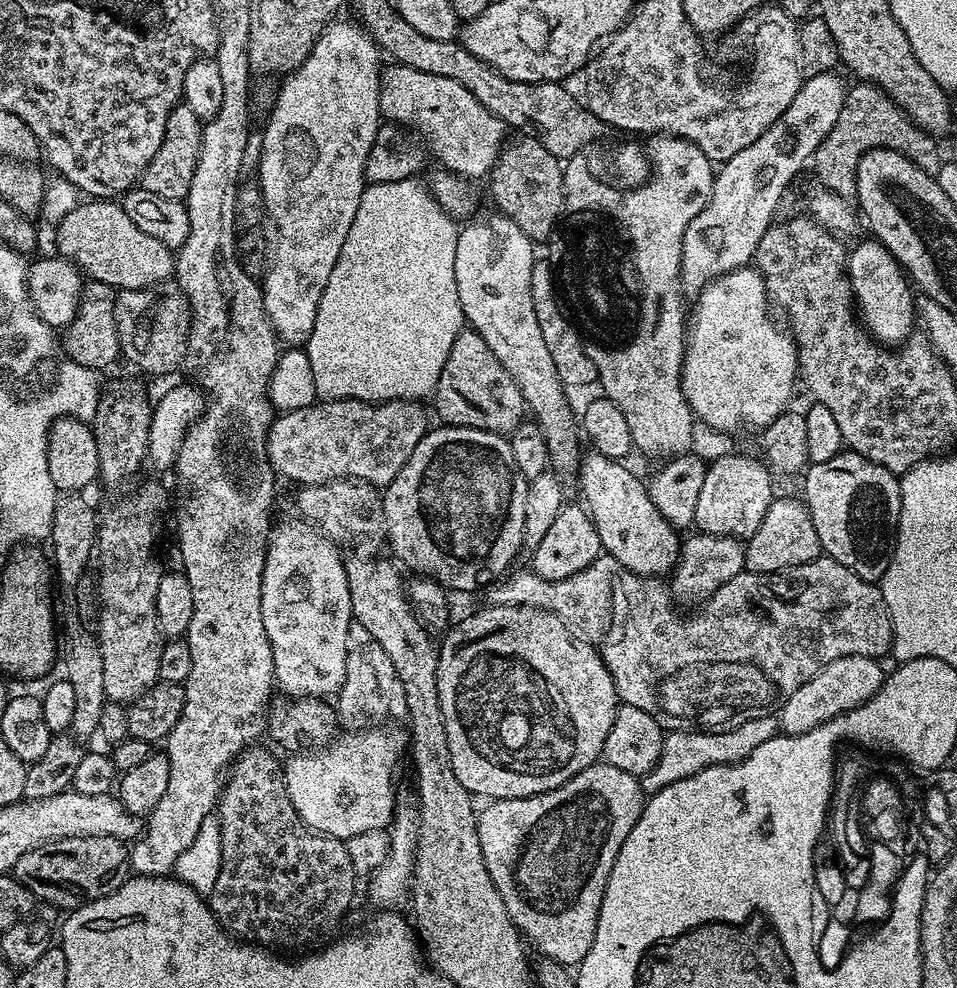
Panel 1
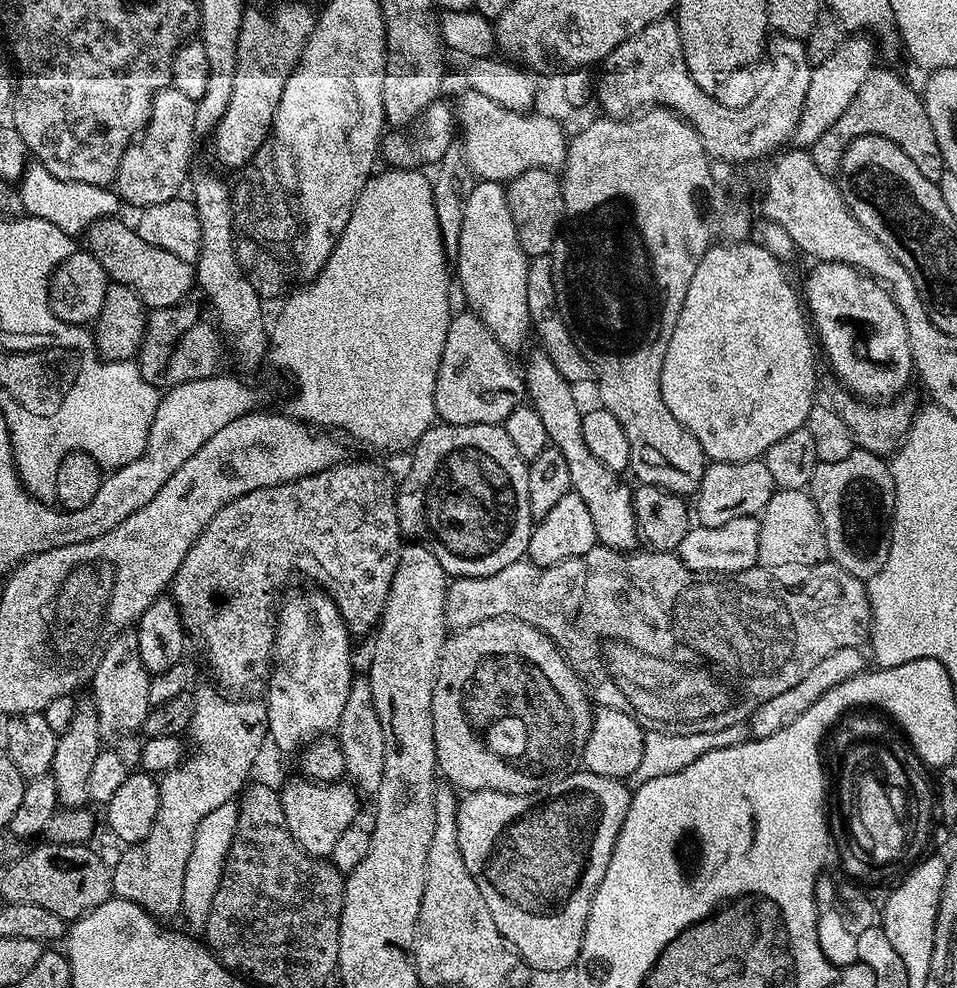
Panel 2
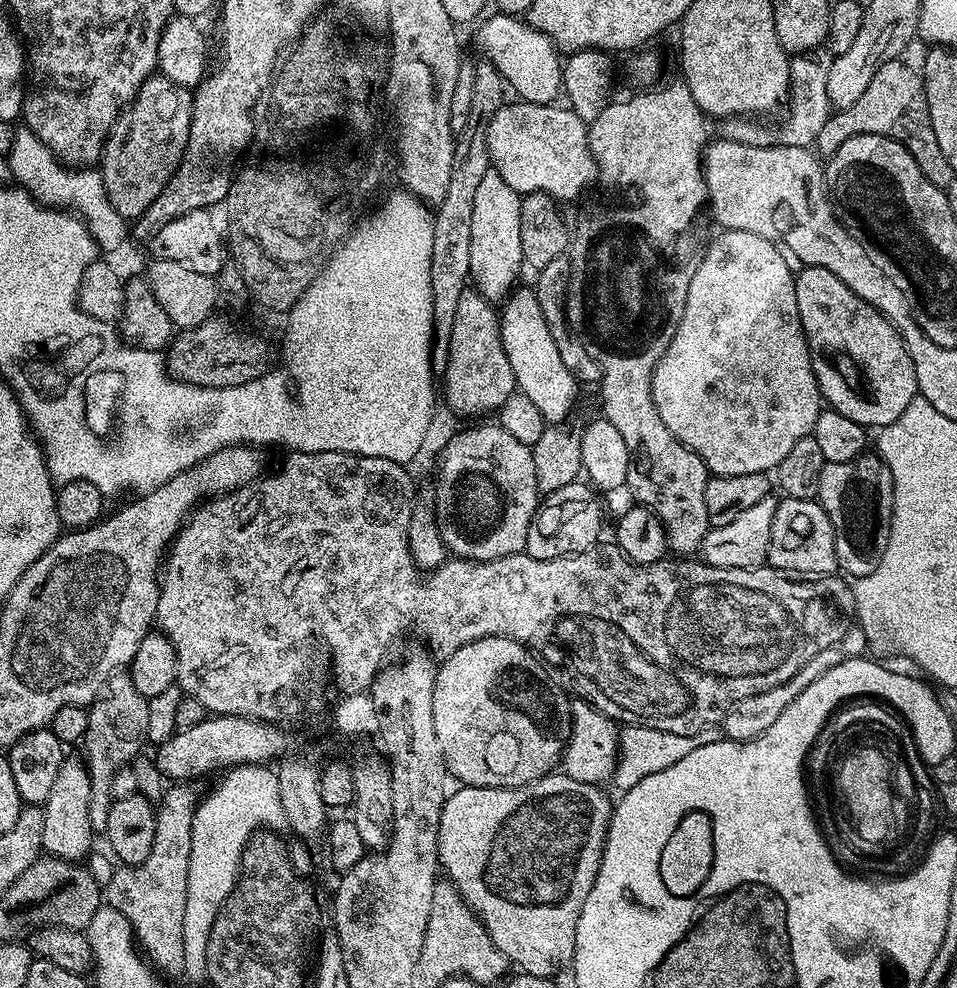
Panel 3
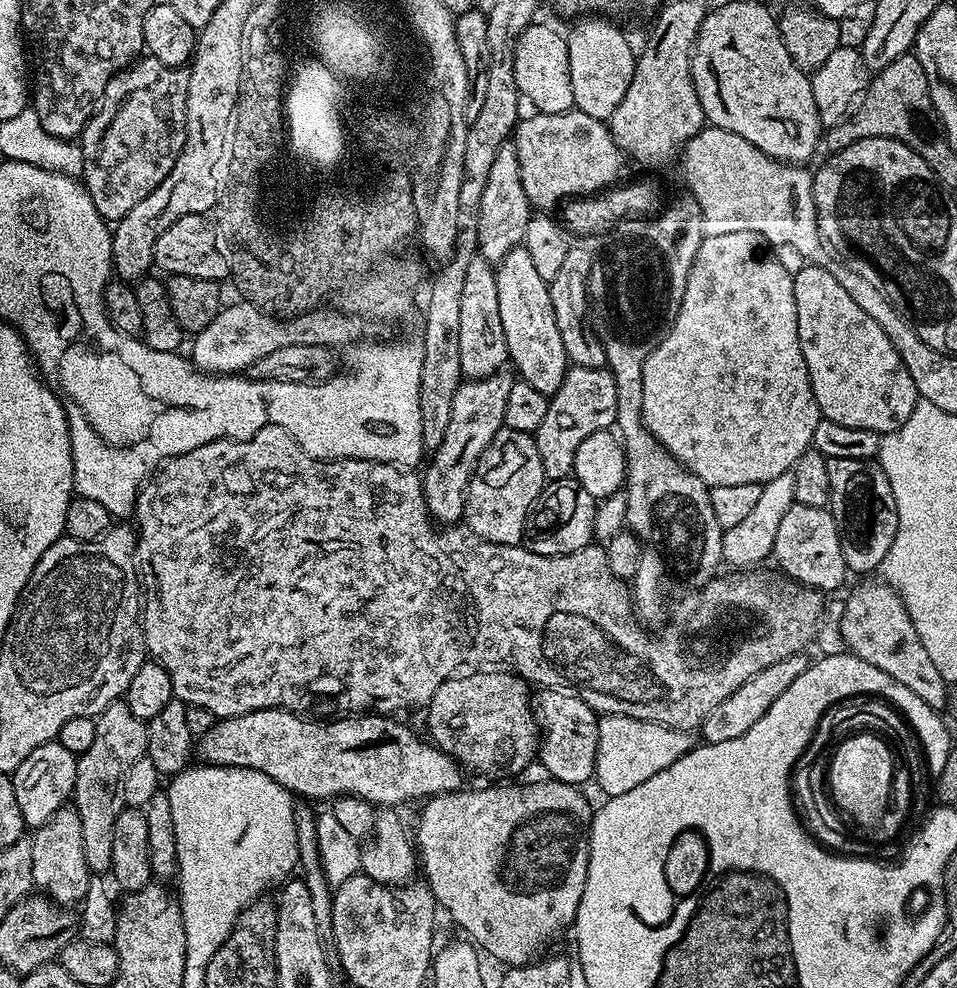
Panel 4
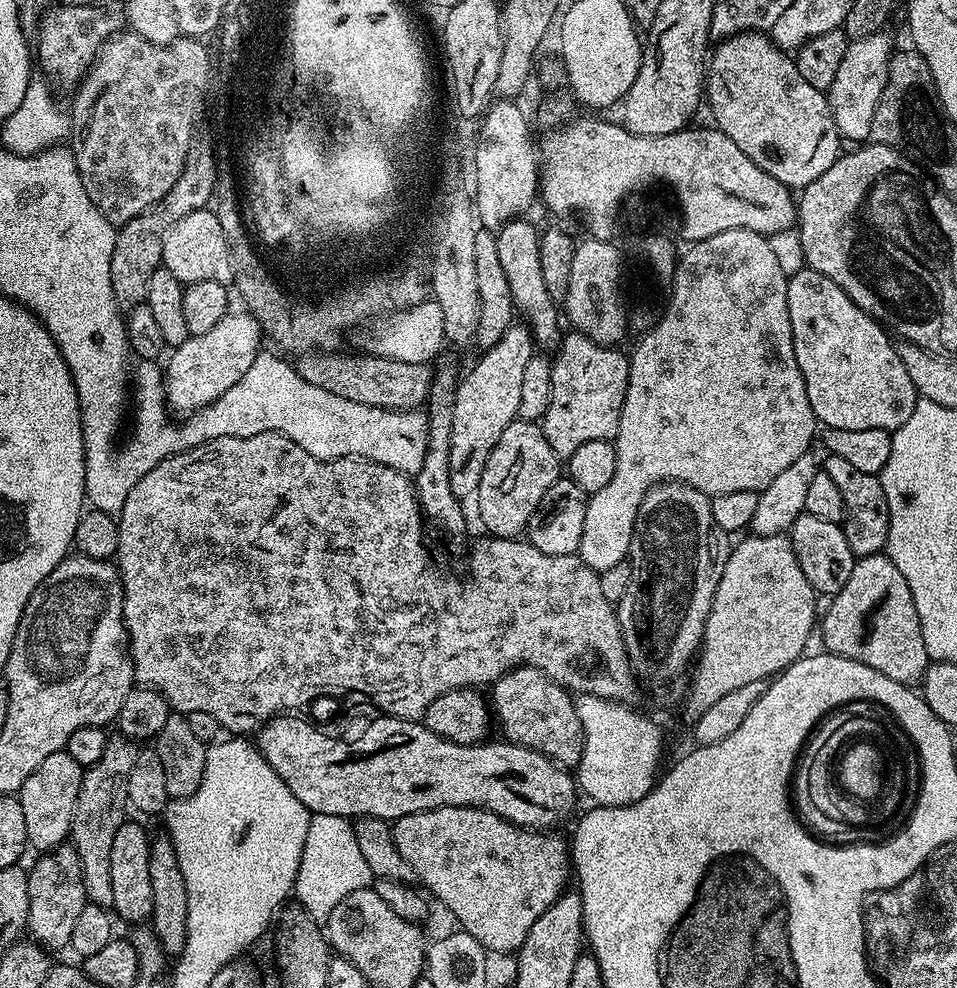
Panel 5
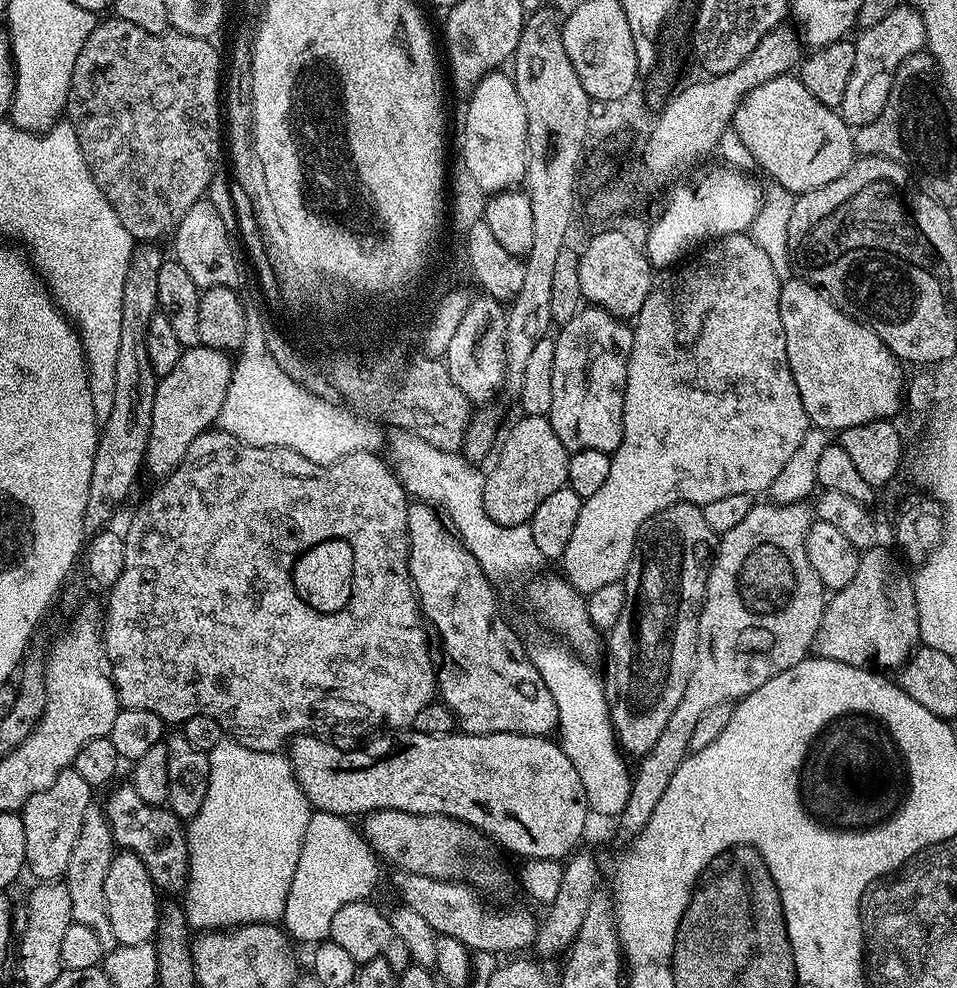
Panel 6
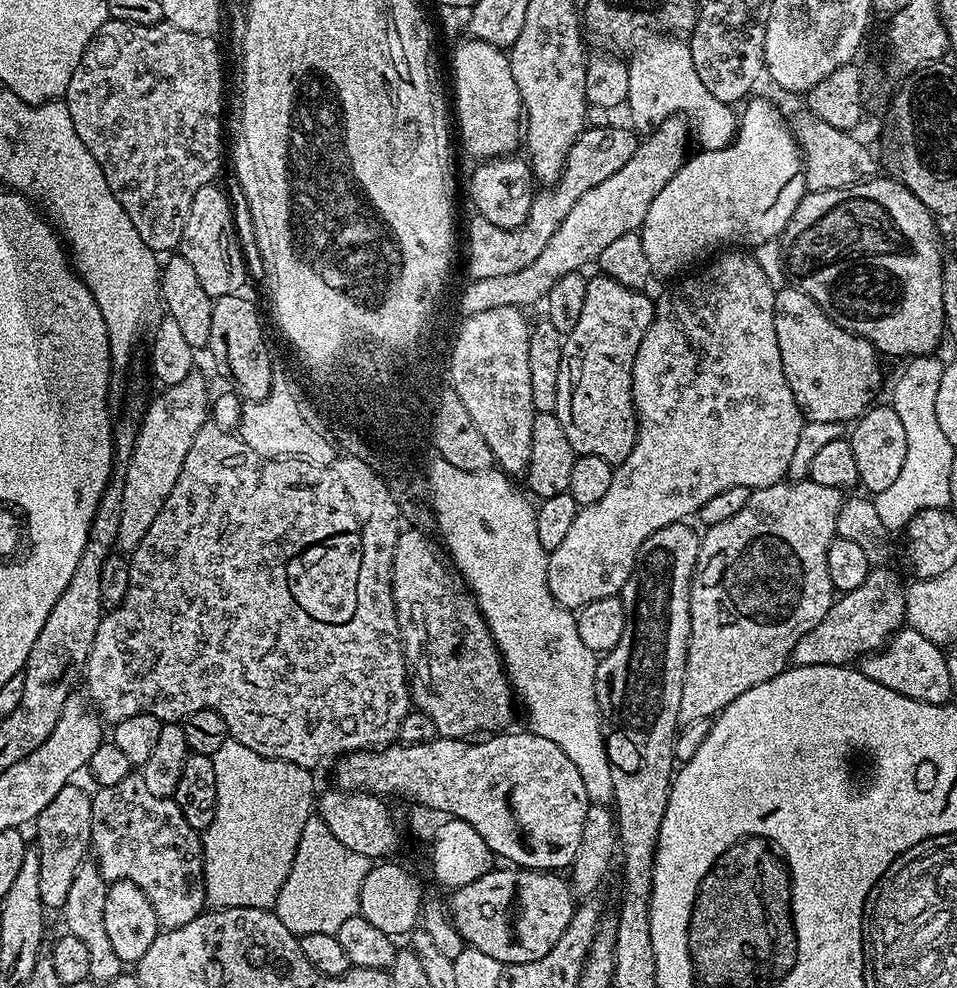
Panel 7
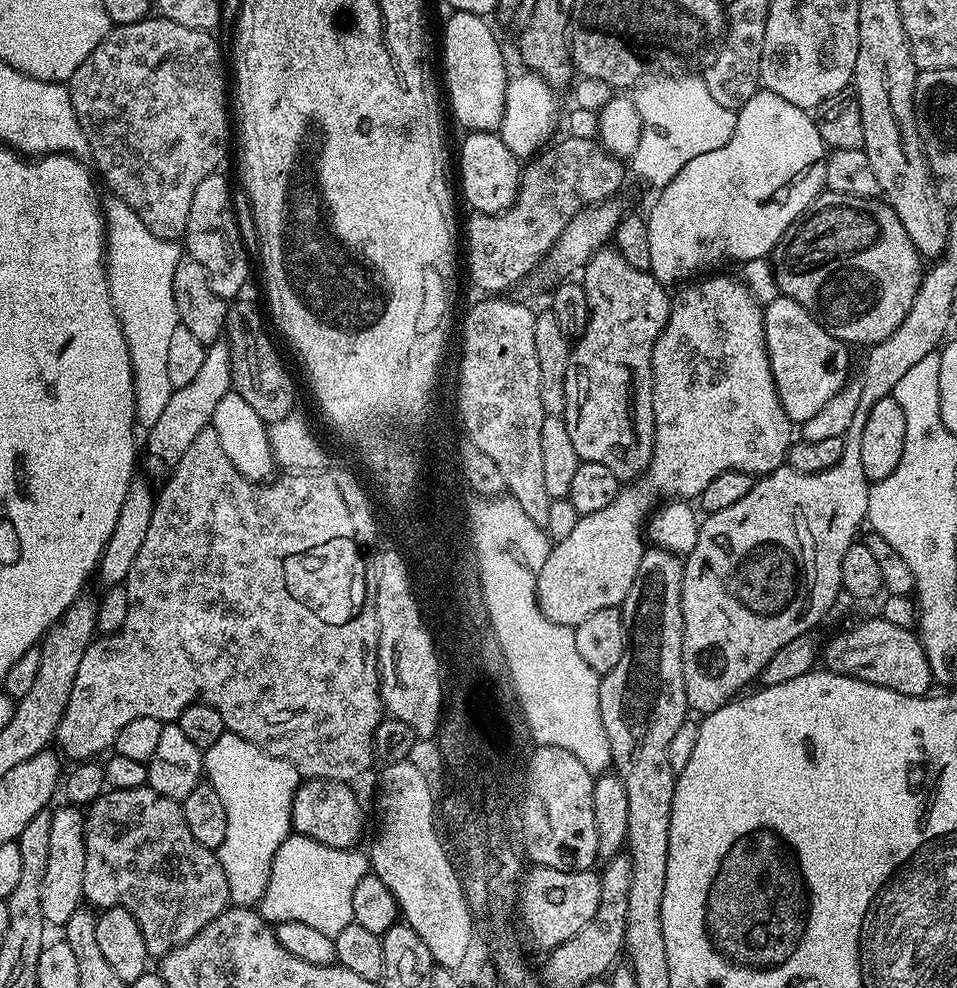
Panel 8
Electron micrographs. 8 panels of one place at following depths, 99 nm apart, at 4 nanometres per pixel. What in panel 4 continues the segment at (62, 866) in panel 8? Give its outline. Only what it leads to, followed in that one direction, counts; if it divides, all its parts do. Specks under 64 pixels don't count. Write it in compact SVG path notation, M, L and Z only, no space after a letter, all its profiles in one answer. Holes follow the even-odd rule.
M59 739L47 740L42 746L30 750L30 754L26 754L25 760L22 761L22 766L10 773L14 782L14 794L18 798L18 810L22 810L22 818L29 829L42 827L50 817L73 799L76 791L76 758L74 753L60 744Z

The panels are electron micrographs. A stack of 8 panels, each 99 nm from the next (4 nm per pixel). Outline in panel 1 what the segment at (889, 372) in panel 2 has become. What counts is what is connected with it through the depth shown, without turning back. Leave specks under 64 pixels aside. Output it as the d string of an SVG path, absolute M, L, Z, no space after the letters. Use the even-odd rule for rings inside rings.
M875 238L867 239L853 252L851 249L846 256L846 271L848 280L852 283L854 304L863 327L873 341L884 346L899 346L914 332L912 288L904 269L890 254L890 250L886 250L886 246Z

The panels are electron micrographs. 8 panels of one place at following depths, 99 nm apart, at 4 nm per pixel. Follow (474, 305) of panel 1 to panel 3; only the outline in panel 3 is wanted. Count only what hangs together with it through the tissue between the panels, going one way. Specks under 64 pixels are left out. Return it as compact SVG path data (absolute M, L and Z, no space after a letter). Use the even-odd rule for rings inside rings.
M495 170L482 178L474 197L474 211L470 222L470 280L476 290L493 302L500 302L517 285L522 254L521 193L515 192Z

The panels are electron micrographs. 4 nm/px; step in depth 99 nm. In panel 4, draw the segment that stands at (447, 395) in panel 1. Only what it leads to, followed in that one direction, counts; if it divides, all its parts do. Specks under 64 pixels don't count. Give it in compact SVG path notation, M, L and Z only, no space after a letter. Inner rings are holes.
M479 254L466 266L466 282L462 282L462 298L458 313L458 359L464 380L481 380L501 371L509 363L506 334L502 334L502 318L498 311L498 282L490 261Z

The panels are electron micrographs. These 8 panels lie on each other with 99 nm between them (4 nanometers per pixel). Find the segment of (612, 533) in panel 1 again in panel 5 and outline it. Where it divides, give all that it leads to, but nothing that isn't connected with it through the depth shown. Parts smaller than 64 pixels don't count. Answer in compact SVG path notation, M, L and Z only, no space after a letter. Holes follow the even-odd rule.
M517 218L506 222L495 229L498 259L502 262L502 270L506 273L506 282L510 282L510 294L513 305L526 318L532 330L532 339L537 345L548 344L557 339L556 331L560 328L561 317L558 315L557 301L550 298L546 290L546 282L542 279L542 258L540 257L540 232L528 221L528 218Z

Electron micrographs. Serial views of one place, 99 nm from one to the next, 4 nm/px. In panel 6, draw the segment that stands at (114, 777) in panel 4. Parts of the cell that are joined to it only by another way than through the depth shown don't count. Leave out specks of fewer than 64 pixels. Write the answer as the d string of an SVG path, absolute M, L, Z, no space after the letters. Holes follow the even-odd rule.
M103 807L88 808L86 818L82 818L78 842L74 842L74 850L70 854L70 866L62 880L68 885L73 921L82 926L90 926L90 930L98 934L98 942L102 942L105 950L117 947L110 926L110 914L106 914L106 873L110 870L110 862L116 857L117 851L116 839L112 836Z

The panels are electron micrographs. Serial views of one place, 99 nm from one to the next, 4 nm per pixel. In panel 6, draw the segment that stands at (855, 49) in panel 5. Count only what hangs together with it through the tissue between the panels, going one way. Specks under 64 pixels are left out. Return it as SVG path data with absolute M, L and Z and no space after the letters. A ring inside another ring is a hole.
M907 6L890 10L890 14L886 14L886 18L882 18L882 22L878 22L878 26L865 28L859 34L861 36L855 37L854 40L856 46L854 70L850 70L850 82L846 82L846 94L842 94L842 102L838 109L840 115L844 117L844 121L853 129L874 122L874 118L878 118L878 114L882 114L882 106L886 106L886 98L890 94L890 86L898 66L906 58L910 58L914 53L921 51L925 47L924 39L926 38L922 18L915 10Z

